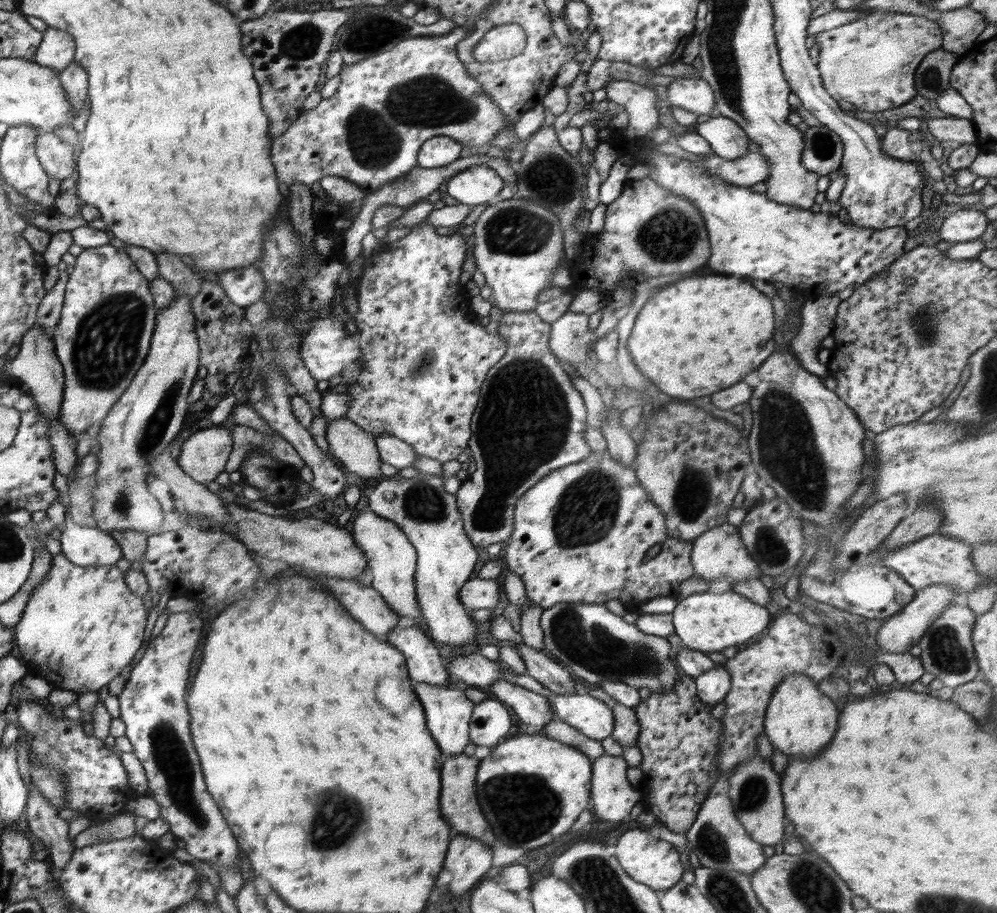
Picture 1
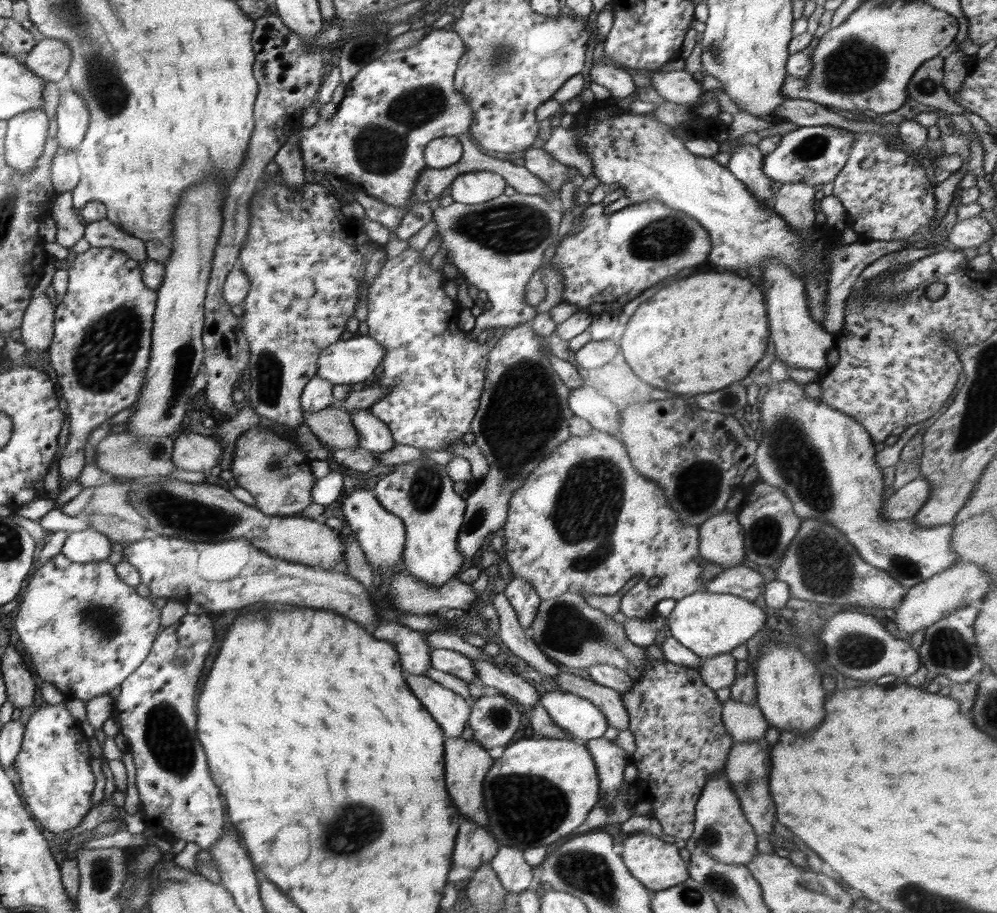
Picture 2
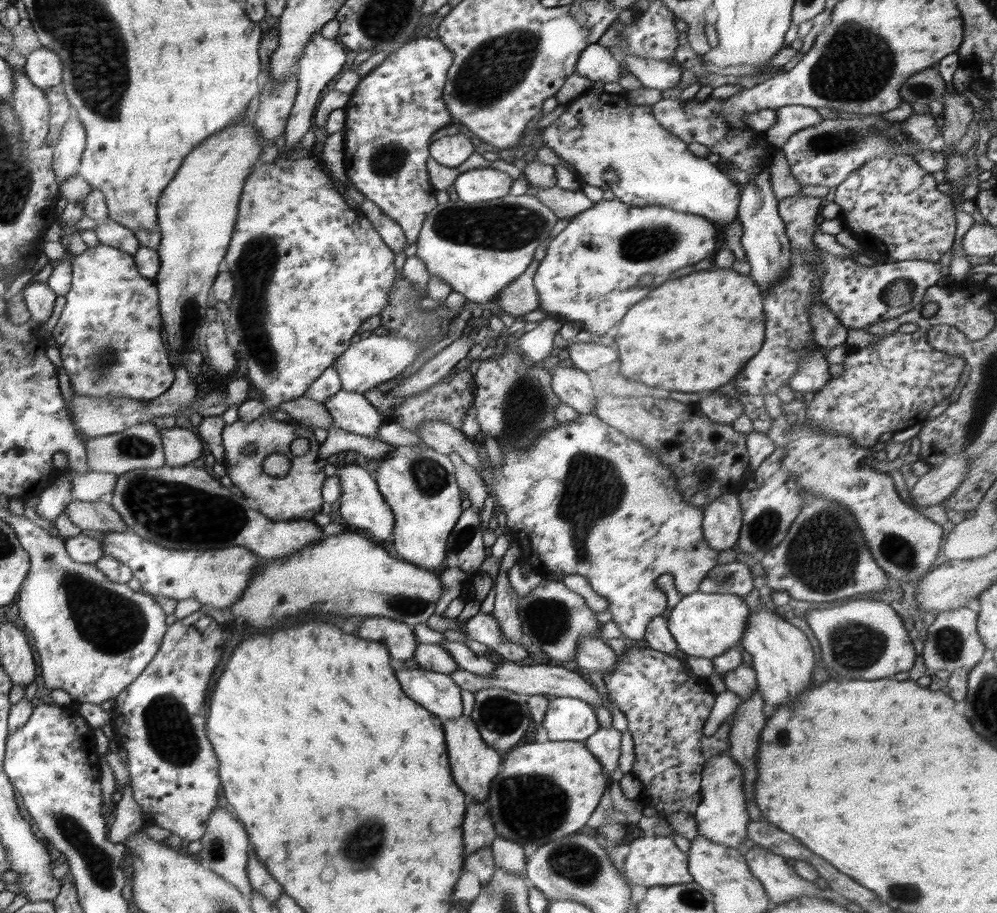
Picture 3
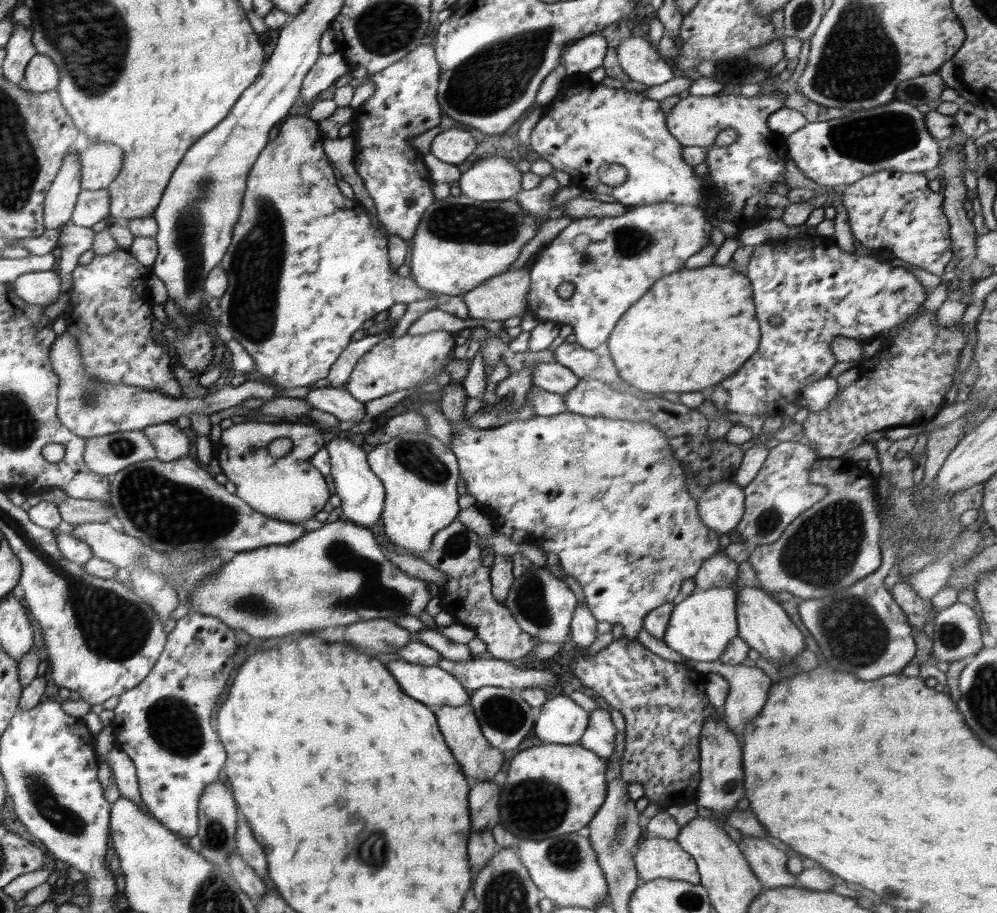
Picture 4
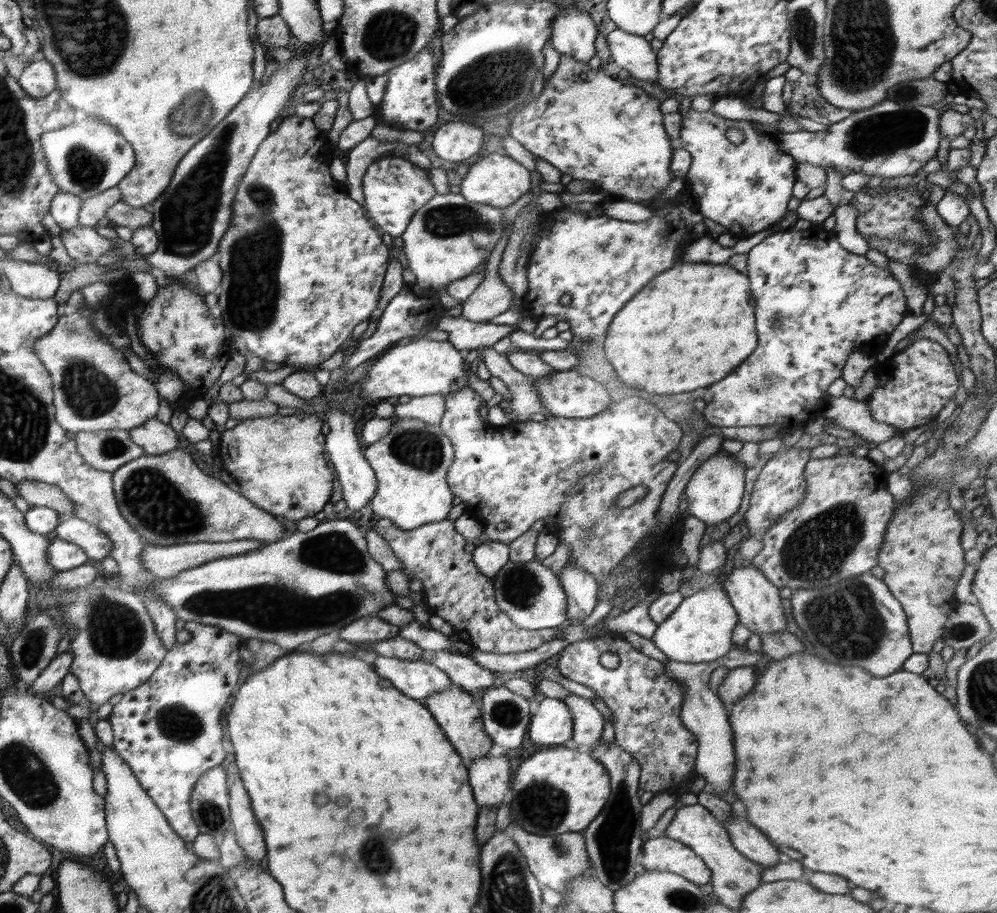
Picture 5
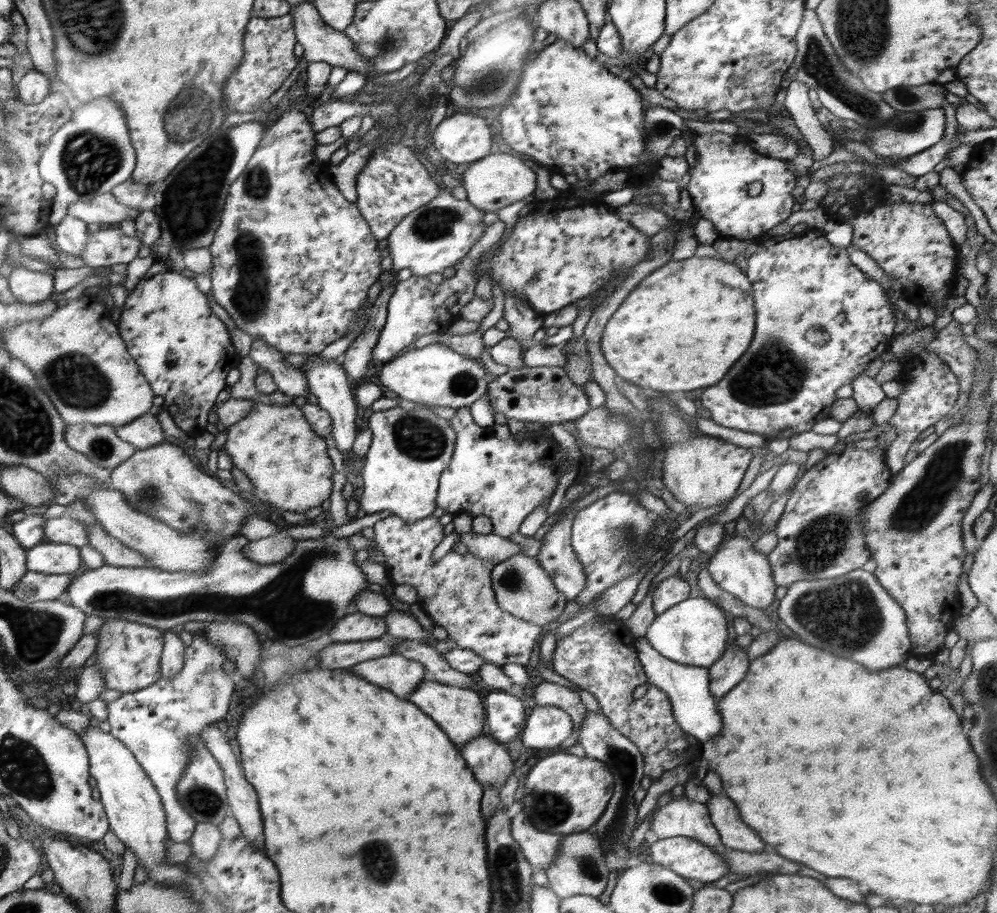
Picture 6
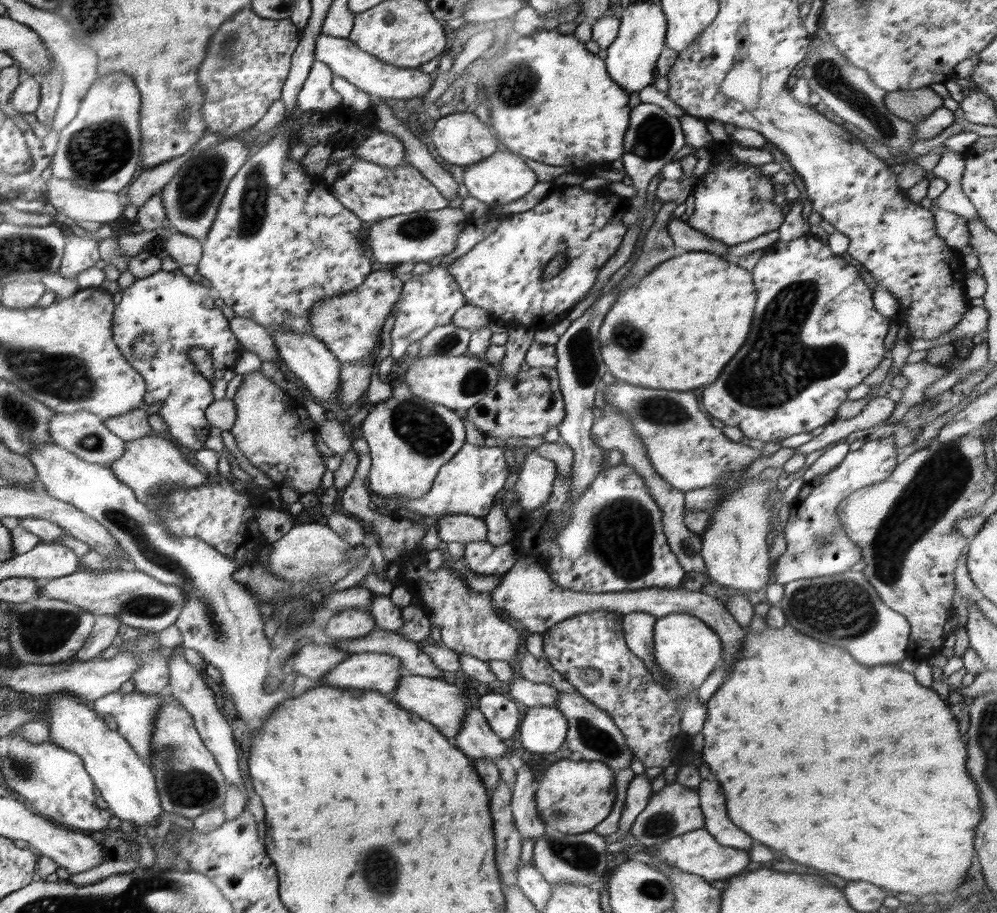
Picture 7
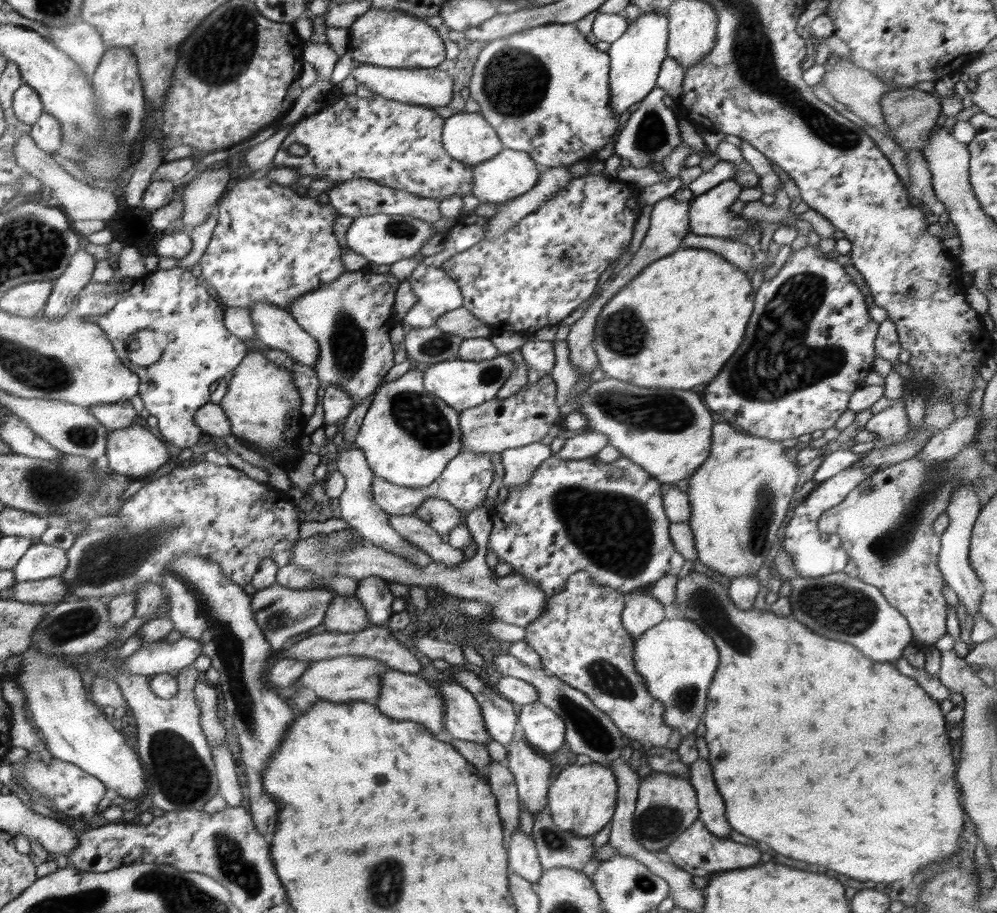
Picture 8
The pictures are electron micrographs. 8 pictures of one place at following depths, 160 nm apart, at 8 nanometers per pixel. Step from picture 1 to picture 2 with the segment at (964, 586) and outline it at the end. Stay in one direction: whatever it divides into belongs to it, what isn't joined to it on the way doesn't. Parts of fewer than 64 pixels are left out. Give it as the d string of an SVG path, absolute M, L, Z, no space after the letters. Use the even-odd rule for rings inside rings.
M791 378L778 384L769 384L760 414L764 420L764 432L753 463L759 479L784 491L791 500L793 511L801 519L822 519L832 523L855 546L857 556L887 572L906 591L960 561L959 556L951 551L953 523L923 527L918 526L913 517L893 521L881 515L889 490L884 486L882 471L876 468L874 460L877 452L870 433L851 416L834 410L829 404L822 403L820 398L806 398L805 385Z

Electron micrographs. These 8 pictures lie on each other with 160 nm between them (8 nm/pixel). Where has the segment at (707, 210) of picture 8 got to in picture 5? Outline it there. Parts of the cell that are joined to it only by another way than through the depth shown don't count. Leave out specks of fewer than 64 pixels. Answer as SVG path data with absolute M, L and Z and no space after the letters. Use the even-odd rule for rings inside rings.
M690 108L682 118L680 146L692 157L685 177L688 186L694 191L698 211L702 216L721 224L728 233L739 238L762 232L785 218L789 212L787 208L788 200L792 198L792 187L797 181L798 162L779 149L776 136L770 137L755 130L754 125L750 126L750 121L754 123L754 120L722 118L716 116L711 109L700 113ZM731 128L740 130L744 135L744 140L740 144L734 144L725 138L726 131Z

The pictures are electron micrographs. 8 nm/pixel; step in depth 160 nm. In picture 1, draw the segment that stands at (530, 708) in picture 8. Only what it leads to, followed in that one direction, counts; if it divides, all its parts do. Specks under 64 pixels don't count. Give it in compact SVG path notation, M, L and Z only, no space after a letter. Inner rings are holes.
M502 663L501 678L524 687L540 696L546 697L550 701L551 711L556 719L563 720L566 724L573 726L576 730L579 730L584 736L589 739L601 741L603 738L610 737L614 726L614 715L612 709L601 700L590 696L589 694L577 694L570 693L569 695L559 695L553 693L550 689L547 689L543 684L540 684L535 678L525 674L516 674L514 671L507 668Z

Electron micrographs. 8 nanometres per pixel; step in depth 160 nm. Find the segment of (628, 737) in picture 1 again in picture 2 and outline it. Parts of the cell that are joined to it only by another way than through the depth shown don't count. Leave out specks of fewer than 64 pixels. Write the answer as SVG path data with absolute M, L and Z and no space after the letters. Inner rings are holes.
M570 673L557 674L553 679L560 691L585 698L597 706L610 726L618 730L628 729L629 714L617 690Z

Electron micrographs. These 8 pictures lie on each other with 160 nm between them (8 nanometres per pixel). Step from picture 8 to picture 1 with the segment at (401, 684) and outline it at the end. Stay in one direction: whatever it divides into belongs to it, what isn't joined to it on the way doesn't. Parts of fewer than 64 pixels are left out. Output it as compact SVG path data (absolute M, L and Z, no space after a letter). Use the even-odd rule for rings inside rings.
M460 753L444 761L444 772L442 772L442 794L440 794L440 808L444 818L448 820L448 824L456 830L458 836L468 836L474 838L478 842L482 842L484 846L492 848L496 837L490 827L490 824L484 818L478 804L476 796L476 773L478 770L478 760L474 755L468 756L466 753Z

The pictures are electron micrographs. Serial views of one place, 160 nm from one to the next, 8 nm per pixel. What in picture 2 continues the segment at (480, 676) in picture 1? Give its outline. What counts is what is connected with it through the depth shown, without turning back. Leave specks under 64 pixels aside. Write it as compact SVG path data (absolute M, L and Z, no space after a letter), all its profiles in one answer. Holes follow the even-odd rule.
M432 649L430 666L442 672L453 674L467 683L477 679L477 670L472 659L456 650Z

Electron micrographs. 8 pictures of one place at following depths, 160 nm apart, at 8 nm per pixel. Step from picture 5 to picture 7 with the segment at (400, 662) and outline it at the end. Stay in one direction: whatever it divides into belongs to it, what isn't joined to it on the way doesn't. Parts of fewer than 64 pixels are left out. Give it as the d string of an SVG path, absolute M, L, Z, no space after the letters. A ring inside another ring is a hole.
M356 653L336 663L320 680L336 688L370 688L392 697L402 678L401 670L399 658L390 654Z

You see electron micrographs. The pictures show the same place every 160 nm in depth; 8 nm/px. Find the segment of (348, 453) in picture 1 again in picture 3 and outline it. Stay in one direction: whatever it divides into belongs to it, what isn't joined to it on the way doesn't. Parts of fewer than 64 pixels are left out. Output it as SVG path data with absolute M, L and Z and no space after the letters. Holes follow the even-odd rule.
M304 397L282 402L277 410L284 410L290 414L292 419L300 421L311 429L324 428L327 430L331 424L334 424L333 418L324 404Z

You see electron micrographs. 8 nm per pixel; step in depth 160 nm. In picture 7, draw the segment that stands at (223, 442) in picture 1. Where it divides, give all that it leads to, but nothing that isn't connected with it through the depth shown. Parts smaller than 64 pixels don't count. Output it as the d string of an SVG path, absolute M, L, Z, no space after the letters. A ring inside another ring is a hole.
M130 410L128 414L120 414L118 417L106 418L103 423L110 432L116 434L125 441L136 440L150 436L152 429L148 425L149 416L144 410Z

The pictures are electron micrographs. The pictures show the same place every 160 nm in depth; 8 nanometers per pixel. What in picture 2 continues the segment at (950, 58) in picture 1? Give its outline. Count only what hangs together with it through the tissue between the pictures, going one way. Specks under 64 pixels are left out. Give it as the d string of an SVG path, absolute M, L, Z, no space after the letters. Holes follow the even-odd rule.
M943 55L923 62L911 76L907 86L908 96L920 104L945 110L947 113L963 114L966 108L950 98L943 87L943 66Z

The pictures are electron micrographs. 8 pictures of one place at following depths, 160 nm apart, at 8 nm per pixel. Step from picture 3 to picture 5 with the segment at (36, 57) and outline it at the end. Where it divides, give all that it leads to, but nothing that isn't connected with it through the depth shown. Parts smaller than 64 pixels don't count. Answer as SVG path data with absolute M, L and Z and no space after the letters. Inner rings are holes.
M46 59L27 63L18 82L32 98L46 96L56 88L54 67Z

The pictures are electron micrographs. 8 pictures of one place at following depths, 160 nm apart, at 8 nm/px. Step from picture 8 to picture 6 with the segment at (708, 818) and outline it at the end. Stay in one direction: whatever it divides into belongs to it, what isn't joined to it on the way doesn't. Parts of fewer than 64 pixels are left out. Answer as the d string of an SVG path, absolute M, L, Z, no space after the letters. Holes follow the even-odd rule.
M711 793L705 805L710 812L712 825L718 830L720 840L726 847L750 853L764 850L764 842L760 840L760 836L742 822L734 801L724 793Z

